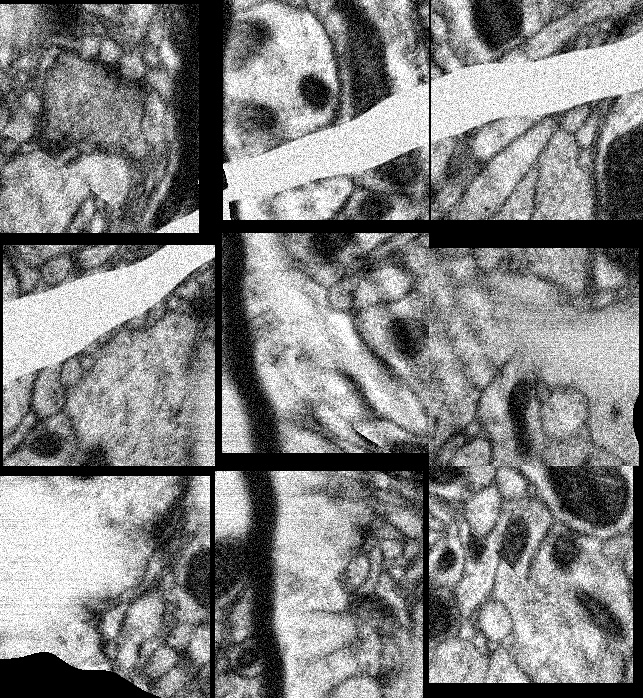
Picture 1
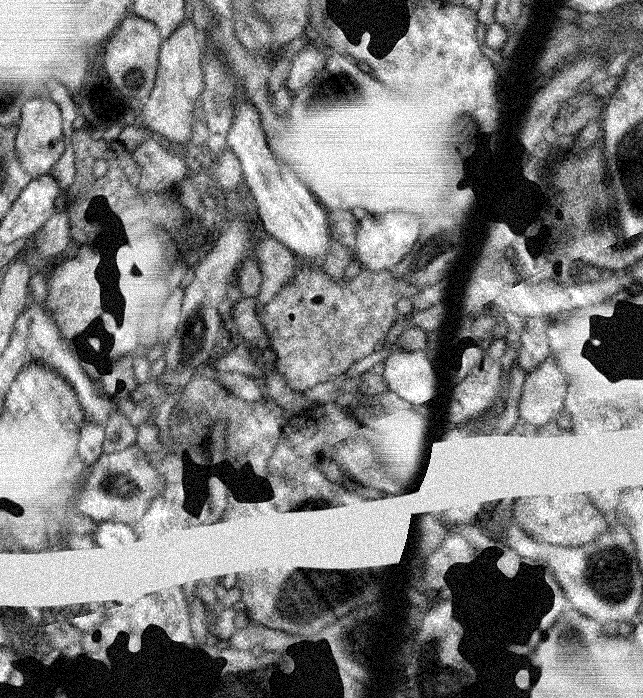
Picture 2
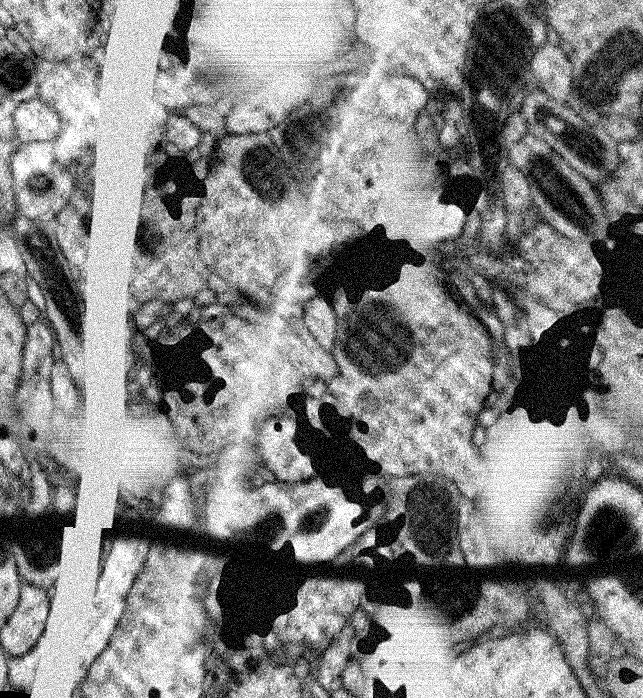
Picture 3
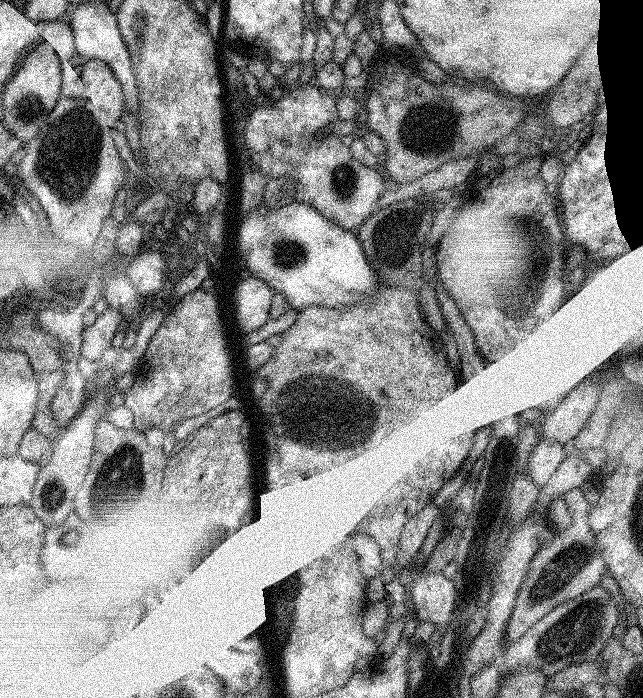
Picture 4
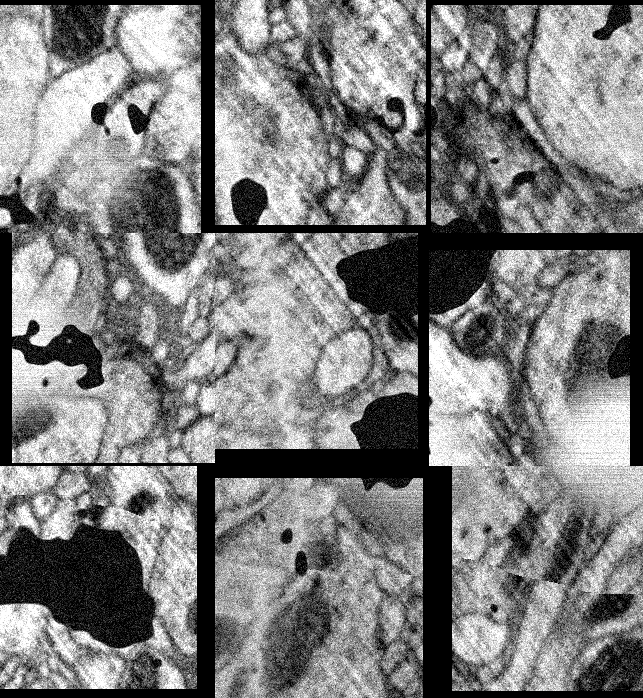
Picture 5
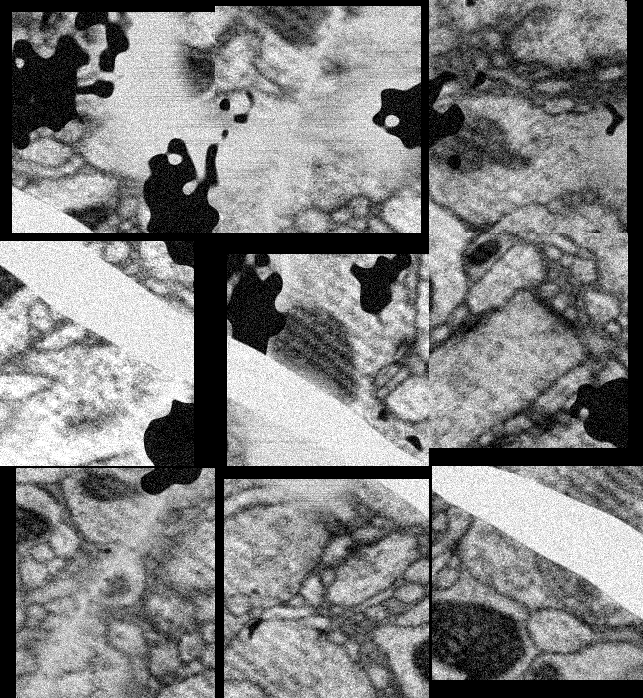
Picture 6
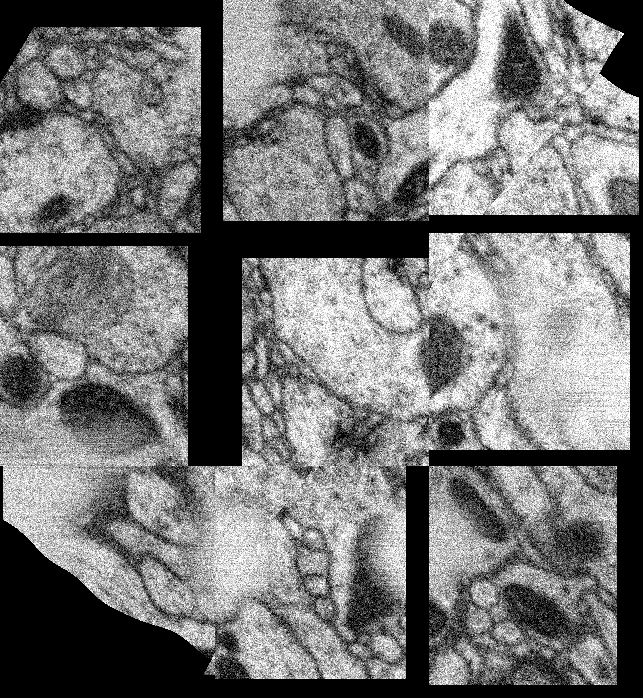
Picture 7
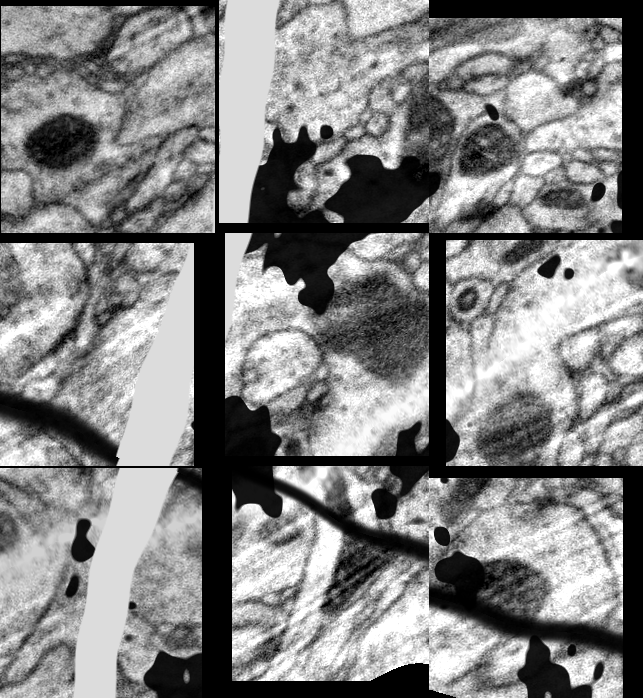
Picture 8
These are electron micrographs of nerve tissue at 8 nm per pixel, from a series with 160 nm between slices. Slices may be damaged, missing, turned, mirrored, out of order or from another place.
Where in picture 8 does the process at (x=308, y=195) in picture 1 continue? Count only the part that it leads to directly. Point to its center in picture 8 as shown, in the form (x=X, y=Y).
(x=282, y=359)

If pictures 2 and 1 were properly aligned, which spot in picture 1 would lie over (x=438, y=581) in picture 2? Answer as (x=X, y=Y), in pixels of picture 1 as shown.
(x=455, y=500)

